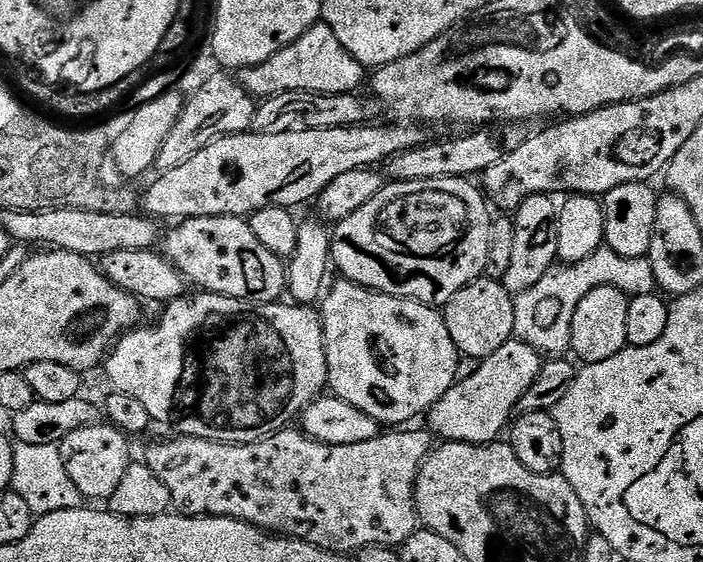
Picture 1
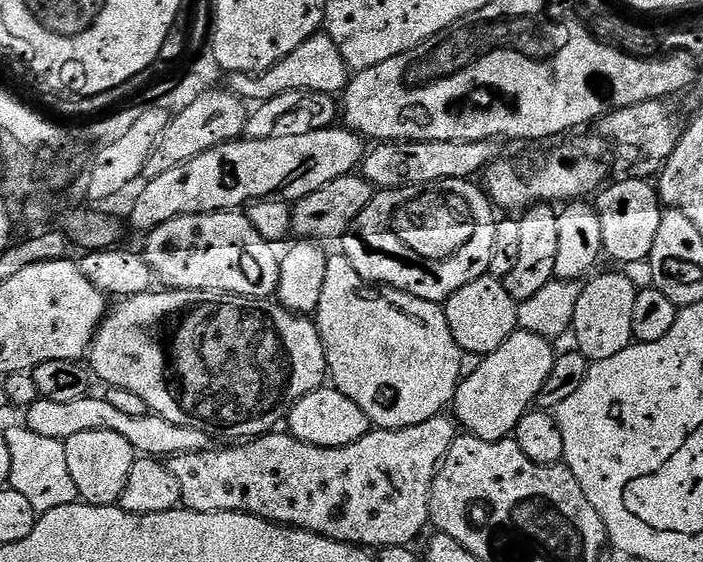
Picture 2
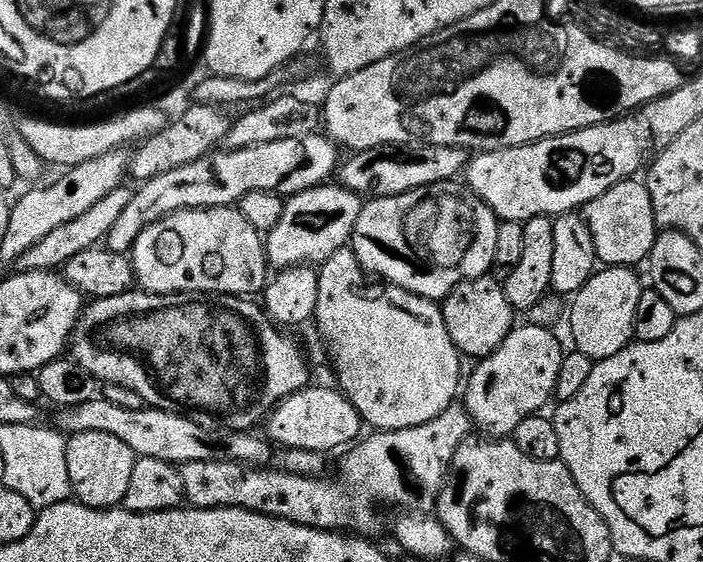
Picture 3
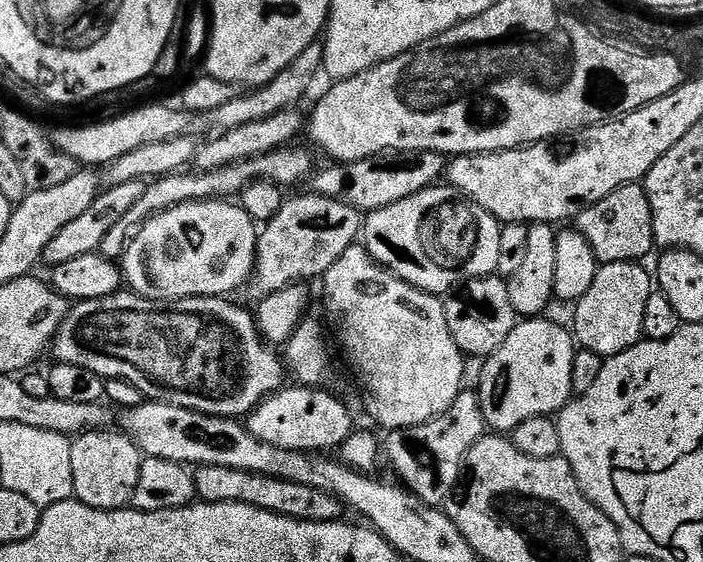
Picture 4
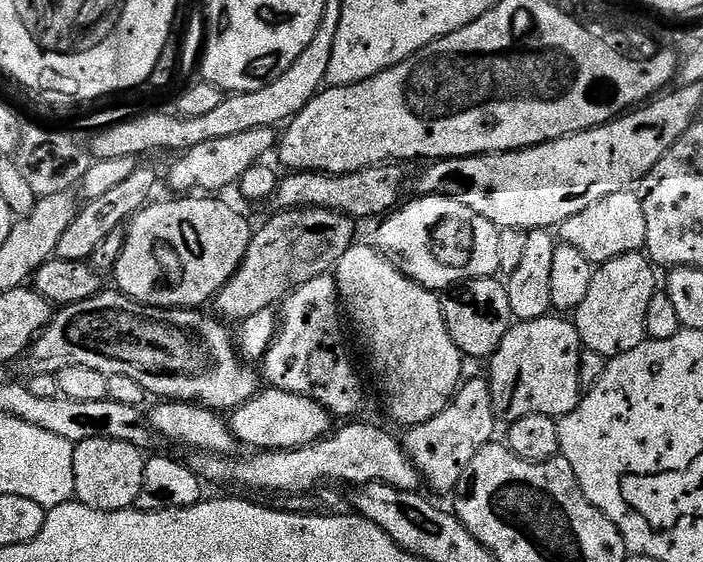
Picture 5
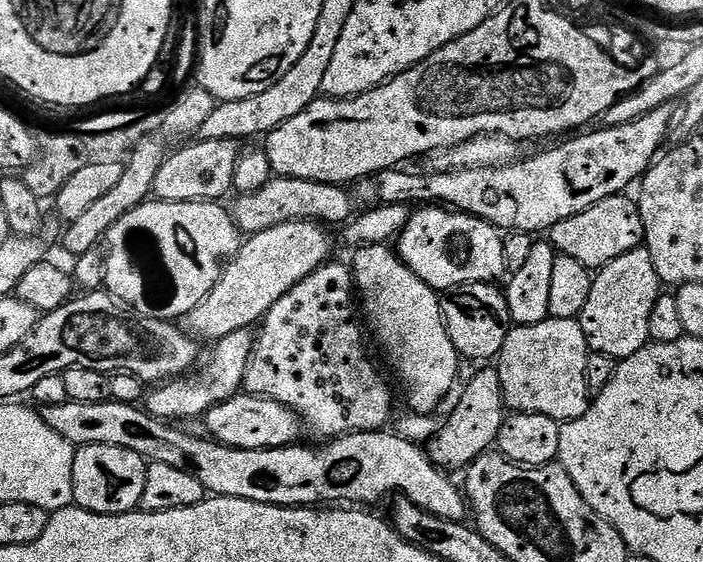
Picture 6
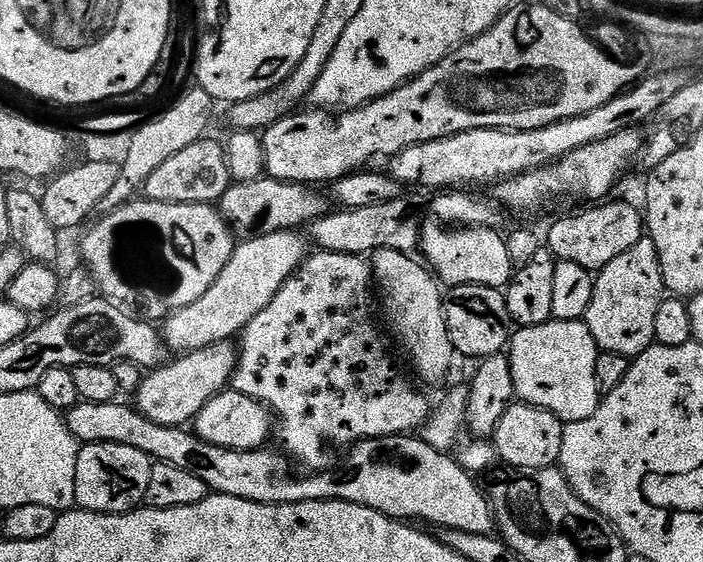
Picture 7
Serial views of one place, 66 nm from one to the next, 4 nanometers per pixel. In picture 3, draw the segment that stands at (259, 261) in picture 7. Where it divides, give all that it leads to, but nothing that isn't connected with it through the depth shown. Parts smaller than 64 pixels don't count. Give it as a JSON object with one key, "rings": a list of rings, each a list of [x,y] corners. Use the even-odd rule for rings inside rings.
{"rings":[[[325,182],[316,188],[285,199],[282,222],[267,233],[266,251],[273,269],[319,266],[325,264],[338,250],[349,247],[354,226],[362,214],[365,201],[339,183]]]}

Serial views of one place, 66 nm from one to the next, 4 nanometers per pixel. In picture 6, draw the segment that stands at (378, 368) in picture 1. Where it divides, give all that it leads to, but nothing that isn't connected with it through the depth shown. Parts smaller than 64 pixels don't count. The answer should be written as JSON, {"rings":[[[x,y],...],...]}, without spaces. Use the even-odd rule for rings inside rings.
{"rings":[[[366,244],[355,249],[350,259],[352,279],[358,293],[362,312],[368,315],[367,327],[376,335],[378,343],[384,347],[392,368],[398,379],[404,383],[404,396],[413,413],[432,414],[436,407],[448,396],[448,391],[456,384],[456,371],[462,365],[462,357],[456,351],[454,342],[450,342],[450,334],[444,325],[444,312],[440,309],[441,297],[437,289],[431,288],[418,274],[404,264],[395,251],[391,252],[388,244]]]}

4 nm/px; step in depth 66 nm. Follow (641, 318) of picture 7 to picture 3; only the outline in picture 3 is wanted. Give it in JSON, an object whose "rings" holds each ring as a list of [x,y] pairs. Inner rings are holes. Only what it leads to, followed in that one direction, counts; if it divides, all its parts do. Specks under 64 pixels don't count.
{"rings":[[[604,266],[597,270],[590,282],[571,297],[572,340],[575,351],[586,354],[593,362],[614,358],[623,348],[633,343],[636,331],[634,318],[638,315],[638,301],[646,291],[645,285],[635,276],[631,267]]]}

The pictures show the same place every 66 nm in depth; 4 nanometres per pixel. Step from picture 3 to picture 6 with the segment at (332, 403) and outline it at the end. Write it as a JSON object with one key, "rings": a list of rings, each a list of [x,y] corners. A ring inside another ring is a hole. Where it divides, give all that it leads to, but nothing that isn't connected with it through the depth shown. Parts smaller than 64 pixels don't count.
{"rings":[[[237,394],[226,402],[215,404],[203,417],[208,427],[207,435],[218,444],[225,444],[238,450],[262,450],[263,448],[287,448],[299,441],[302,421],[300,415],[282,402],[268,396]]]}

